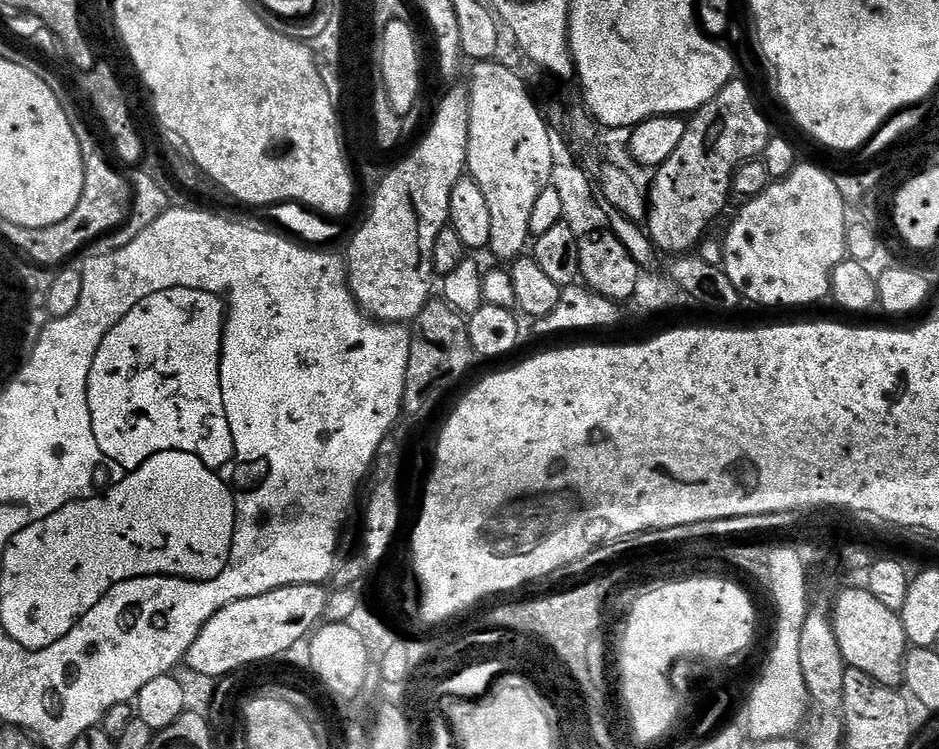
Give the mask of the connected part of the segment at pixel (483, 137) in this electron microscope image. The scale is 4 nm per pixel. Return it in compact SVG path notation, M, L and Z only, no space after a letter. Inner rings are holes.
M491 59L471 65L466 172L470 179L478 182L482 195L486 197L486 206L490 209L487 251L500 259L497 261L511 262L525 255L530 244L530 213L538 203L542 190L551 185L552 132L545 113L528 93L523 78L514 69L496 63L495 59Z

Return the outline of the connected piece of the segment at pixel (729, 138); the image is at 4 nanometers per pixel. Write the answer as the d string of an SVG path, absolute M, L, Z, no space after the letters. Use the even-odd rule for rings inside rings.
M733 78L712 101L691 113L681 144L674 150L674 154L670 154L670 158L666 158L666 162L662 162L660 168L655 169L651 187L646 192L646 231L661 253L688 254L695 249L692 247L703 238L712 219L727 206L728 196L733 195L732 176L737 168L747 160L763 157L769 139L768 120L760 113L751 90L740 78Z

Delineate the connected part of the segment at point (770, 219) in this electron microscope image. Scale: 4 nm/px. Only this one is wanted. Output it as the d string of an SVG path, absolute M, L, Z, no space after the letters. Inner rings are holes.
M800 162L797 163L794 171L785 180L777 180L769 184L766 190L762 190L762 194L751 197L745 204L748 205L737 214L736 221L729 226L728 233L724 236L724 260L722 259L724 273L728 275L730 282L734 282L734 286L740 291L741 297L747 303L749 300L752 304L765 304L768 308L804 308L807 304L818 303L819 300L827 301L832 291L834 270L846 258L846 230L850 223L849 209L835 185L835 175L832 172L823 172L816 164Z

